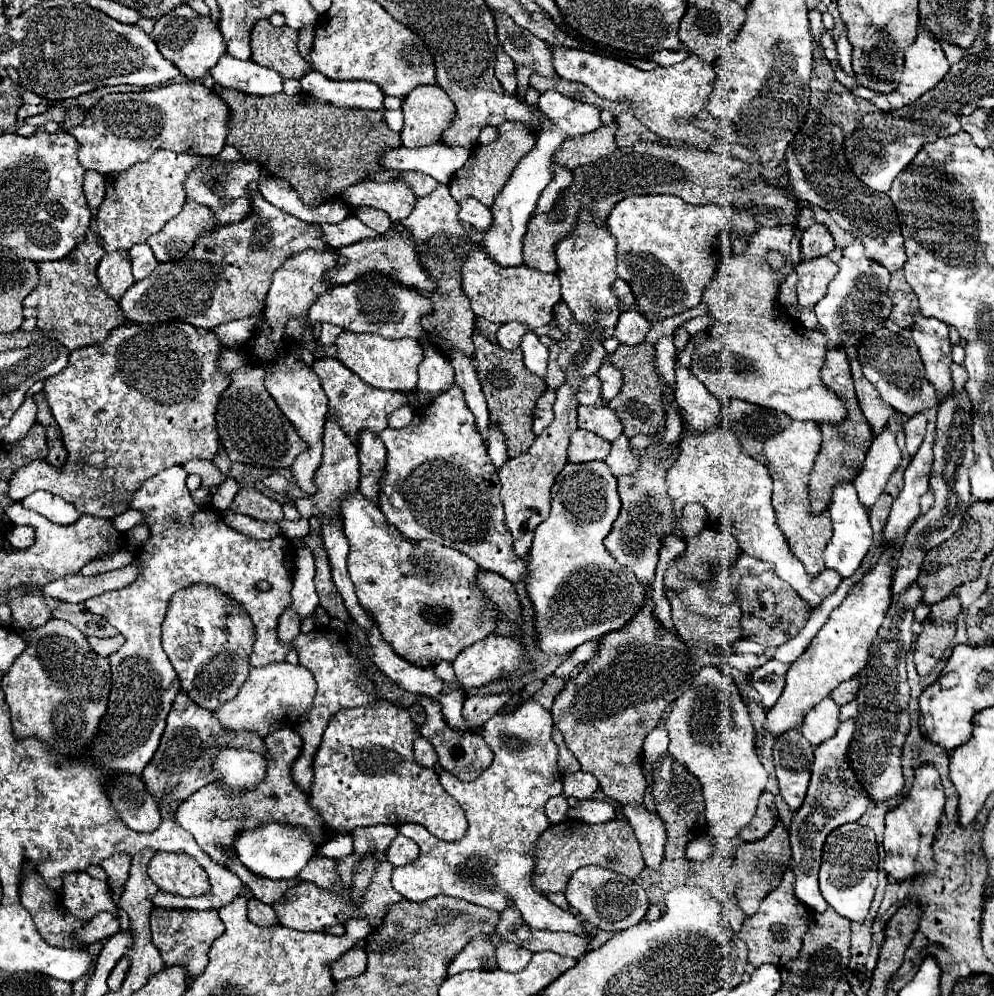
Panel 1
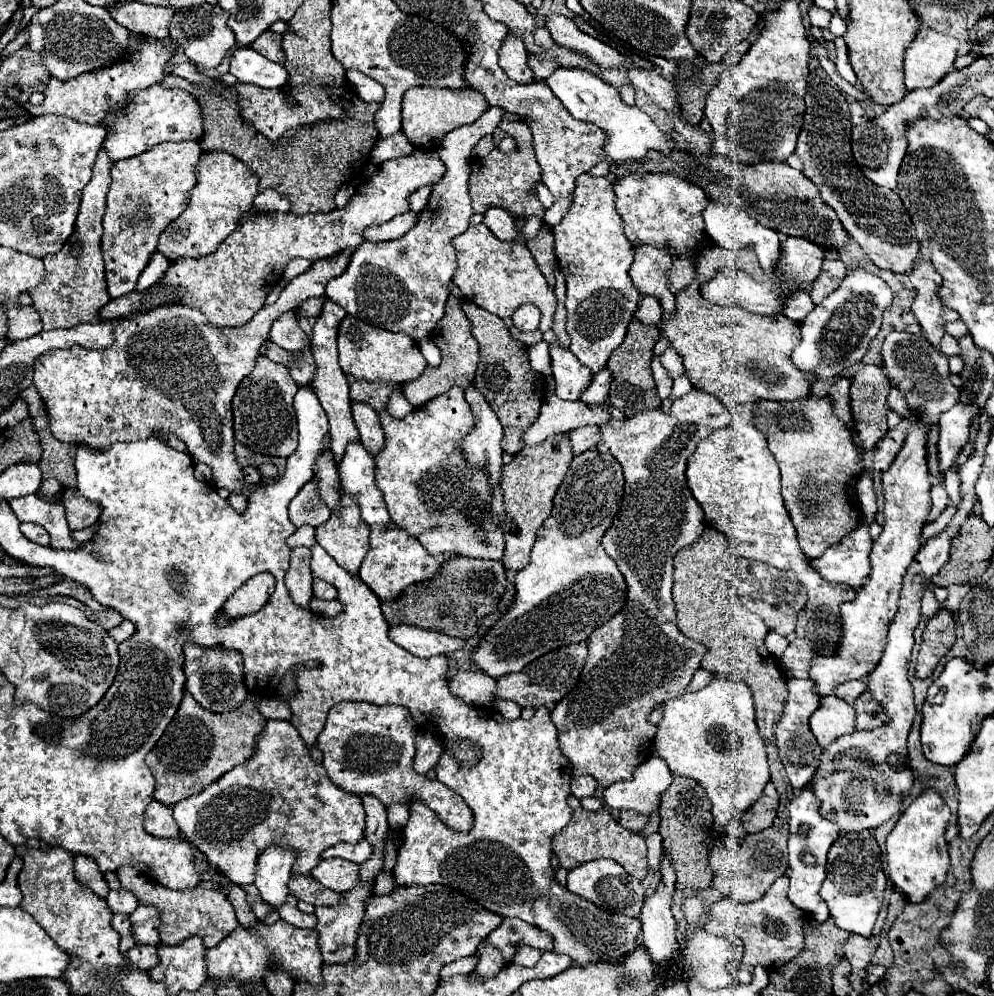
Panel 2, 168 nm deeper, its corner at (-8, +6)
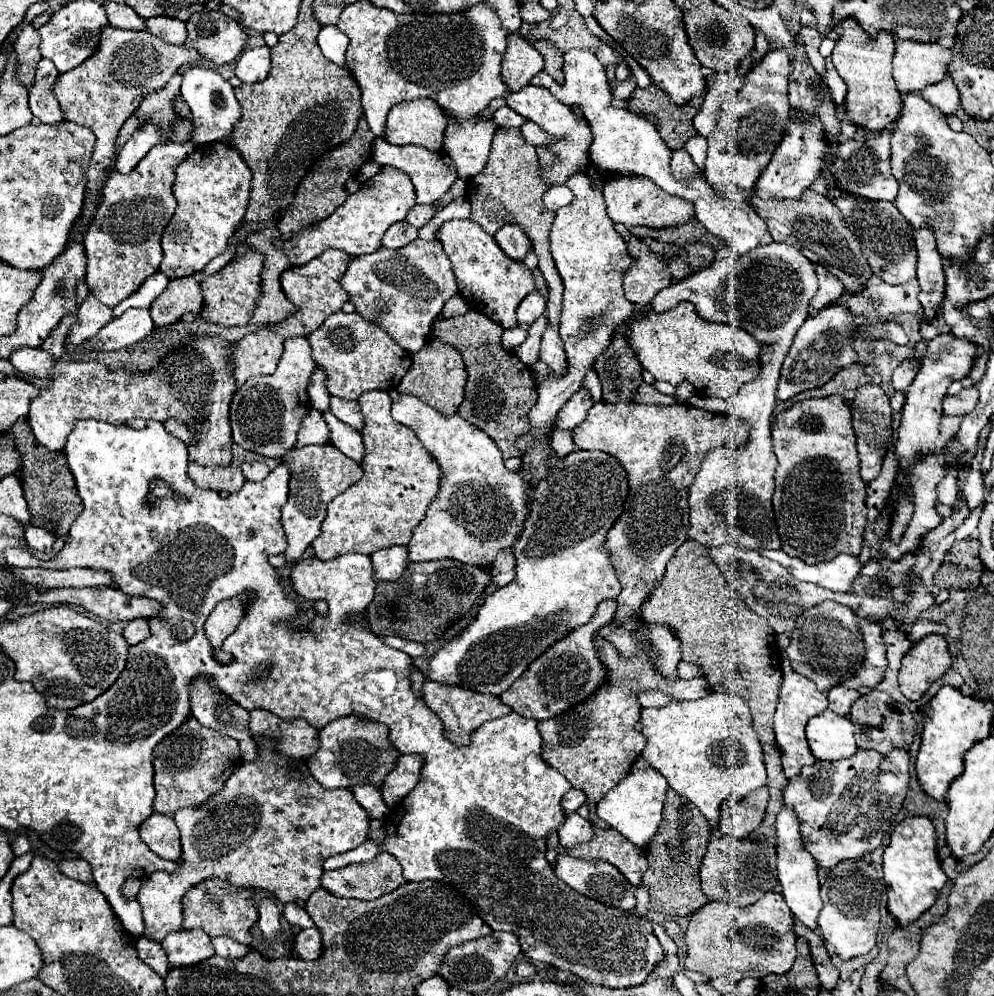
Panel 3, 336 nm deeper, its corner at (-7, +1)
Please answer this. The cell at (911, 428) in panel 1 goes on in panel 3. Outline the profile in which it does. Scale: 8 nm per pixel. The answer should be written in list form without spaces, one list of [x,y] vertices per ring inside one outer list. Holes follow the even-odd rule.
[[[948,471],[942,483],[938,485],[940,503],[956,509],[956,501],[960,501],[960,487],[958,487],[958,471]]]

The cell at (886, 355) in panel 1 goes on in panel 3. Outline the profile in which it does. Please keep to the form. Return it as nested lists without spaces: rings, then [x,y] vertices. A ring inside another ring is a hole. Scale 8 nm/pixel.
[[[976,387],[962,389],[956,397],[944,397],[944,415],[968,415],[976,407]]]

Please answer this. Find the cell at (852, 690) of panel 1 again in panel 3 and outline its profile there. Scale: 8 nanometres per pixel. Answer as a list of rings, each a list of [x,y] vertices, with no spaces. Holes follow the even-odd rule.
[[[846,685],[832,687],[832,689],[828,691],[828,701],[830,701],[828,709],[830,709],[830,711],[834,711],[836,715],[846,717],[846,715],[850,713],[852,703],[854,703],[858,697],[860,697],[860,693],[858,693],[856,689],[848,689]]]

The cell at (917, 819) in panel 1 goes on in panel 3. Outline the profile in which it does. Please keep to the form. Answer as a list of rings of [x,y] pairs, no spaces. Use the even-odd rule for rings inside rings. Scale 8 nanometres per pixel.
[[[928,817],[904,819],[892,833],[890,845],[884,851],[884,883],[888,895],[888,911],[900,927],[914,923],[924,911],[928,911],[942,887],[946,885],[946,875],[940,867],[936,855],[936,831]]]

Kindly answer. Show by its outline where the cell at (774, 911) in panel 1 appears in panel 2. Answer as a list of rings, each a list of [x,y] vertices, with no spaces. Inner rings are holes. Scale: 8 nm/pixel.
[[[781,876],[773,882],[773,886],[765,892],[765,896],[757,902],[733,902],[731,898],[721,898],[711,906],[711,910],[705,916],[705,930],[713,934],[737,934],[743,940],[745,956],[741,964],[745,966],[767,966],[767,968],[779,968],[781,964],[787,964],[803,950],[803,922],[805,912],[799,908],[793,908],[787,898],[789,892],[789,878]]]

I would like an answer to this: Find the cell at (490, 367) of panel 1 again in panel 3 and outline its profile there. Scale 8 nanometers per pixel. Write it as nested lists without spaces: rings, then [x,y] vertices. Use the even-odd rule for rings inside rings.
[[[470,309],[460,317],[436,319],[432,323],[430,337],[452,345],[464,359],[468,381],[464,387],[464,401],[458,407],[458,415],[484,431],[498,445],[504,459],[508,459],[522,455],[516,447],[516,439],[528,431],[528,411],[536,405],[538,393],[530,375],[530,367],[524,365],[512,351],[502,349],[502,333],[504,329],[500,325],[496,325],[484,313]],[[484,343],[490,345],[482,347]]]

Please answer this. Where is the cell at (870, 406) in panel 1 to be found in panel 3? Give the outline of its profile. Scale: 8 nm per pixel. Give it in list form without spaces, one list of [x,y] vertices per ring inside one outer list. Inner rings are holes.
[[[862,385],[852,401],[852,425],[858,439],[858,455],[860,455],[860,475],[864,483],[874,481],[880,475],[882,459],[892,445],[892,409],[890,399],[878,385]]]

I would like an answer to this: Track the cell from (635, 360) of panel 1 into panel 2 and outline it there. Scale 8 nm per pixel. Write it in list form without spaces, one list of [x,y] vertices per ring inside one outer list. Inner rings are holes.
[[[633,318],[623,344],[611,354],[611,358],[607,362],[607,368],[613,372],[609,402],[613,408],[621,410],[627,418],[635,416],[637,412],[643,412],[643,410],[661,408],[661,398],[657,396],[657,386],[653,380],[653,372],[651,372],[653,346],[659,342],[659,338],[661,338],[659,326],[645,326]]]

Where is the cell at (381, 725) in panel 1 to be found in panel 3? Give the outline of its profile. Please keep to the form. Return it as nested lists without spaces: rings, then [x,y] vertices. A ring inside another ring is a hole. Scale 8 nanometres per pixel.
[[[342,717],[328,723],[320,731],[320,749],[306,759],[312,777],[326,789],[354,787],[354,785],[382,785],[384,777],[394,769],[400,753],[388,741],[388,727],[384,723],[364,721],[358,717]]]

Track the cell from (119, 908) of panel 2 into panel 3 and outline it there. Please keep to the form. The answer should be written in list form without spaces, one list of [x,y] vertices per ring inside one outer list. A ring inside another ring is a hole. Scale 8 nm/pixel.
[[[128,877],[128,879],[124,881],[124,885],[122,885],[122,893],[124,893],[128,899],[136,897],[138,889],[140,889],[140,879],[138,879],[138,877]]]

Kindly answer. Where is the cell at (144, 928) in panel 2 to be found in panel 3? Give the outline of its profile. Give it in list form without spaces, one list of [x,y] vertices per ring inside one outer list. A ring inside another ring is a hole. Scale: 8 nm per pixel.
[[[260,745],[258,759],[254,763],[240,765],[228,777],[222,791],[208,797],[208,801],[204,801],[202,805],[176,811],[174,821],[180,829],[182,845],[182,857],[176,863],[176,871],[156,871],[148,875],[142,881],[138,893],[138,903],[142,905],[146,923],[144,935],[156,941],[162,941],[168,933],[178,931],[182,927],[182,897],[188,889],[212,875],[222,875],[222,879],[232,881],[232,885],[252,885],[258,889],[266,889],[274,893],[280,903],[306,901],[310,893],[314,893],[320,887],[322,863],[332,855],[356,849],[360,843],[366,841],[370,829],[368,811],[354,801],[350,789],[324,789],[310,775],[302,759],[296,761],[290,757],[282,757],[274,749]]]

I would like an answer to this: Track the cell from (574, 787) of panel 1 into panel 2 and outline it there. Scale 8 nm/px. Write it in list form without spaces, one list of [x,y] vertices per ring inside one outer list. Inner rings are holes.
[[[577,776],[571,780],[571,794],[575,798],[585,798],[585,796],[595,796],[597,782],[593,776]]]

